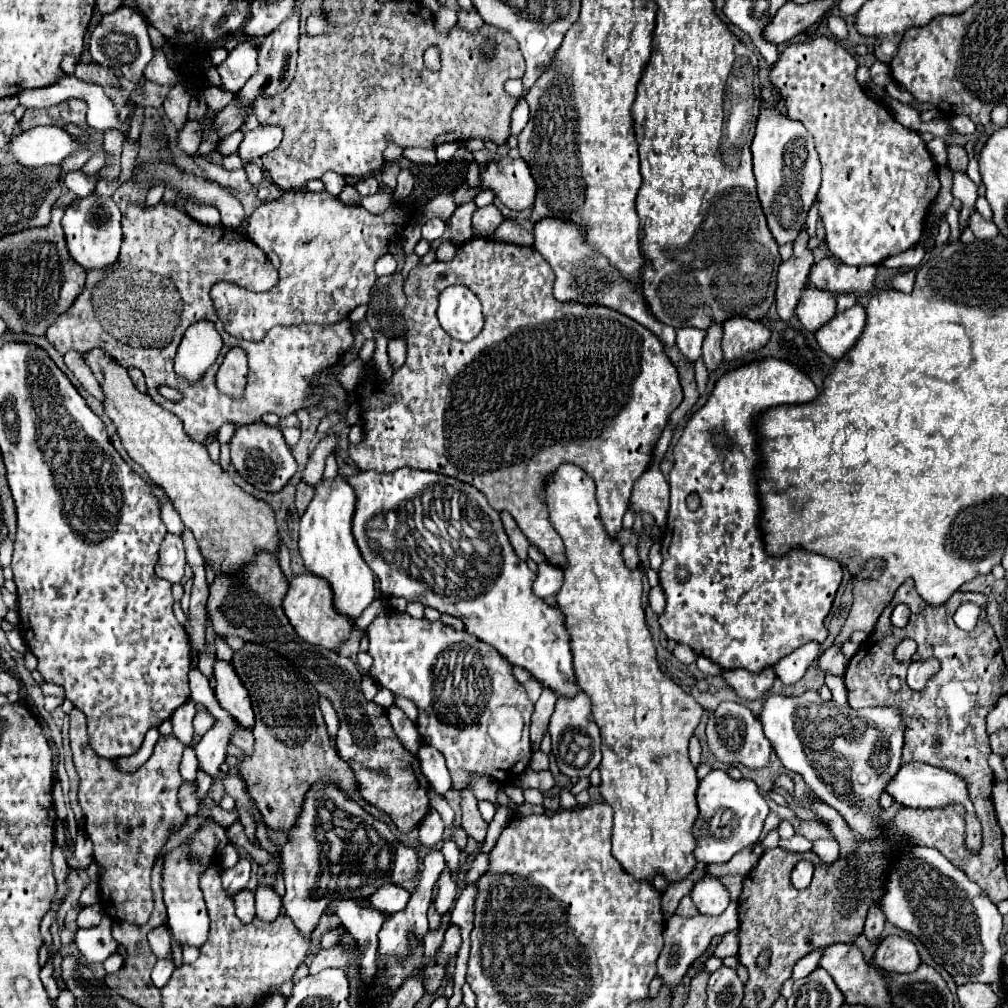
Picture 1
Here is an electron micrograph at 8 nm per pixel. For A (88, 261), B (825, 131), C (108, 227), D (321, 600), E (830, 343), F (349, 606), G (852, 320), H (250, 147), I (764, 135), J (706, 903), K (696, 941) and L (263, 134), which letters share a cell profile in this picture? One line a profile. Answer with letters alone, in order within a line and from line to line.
A C
B
D
E G
F
H L
I
J
K

